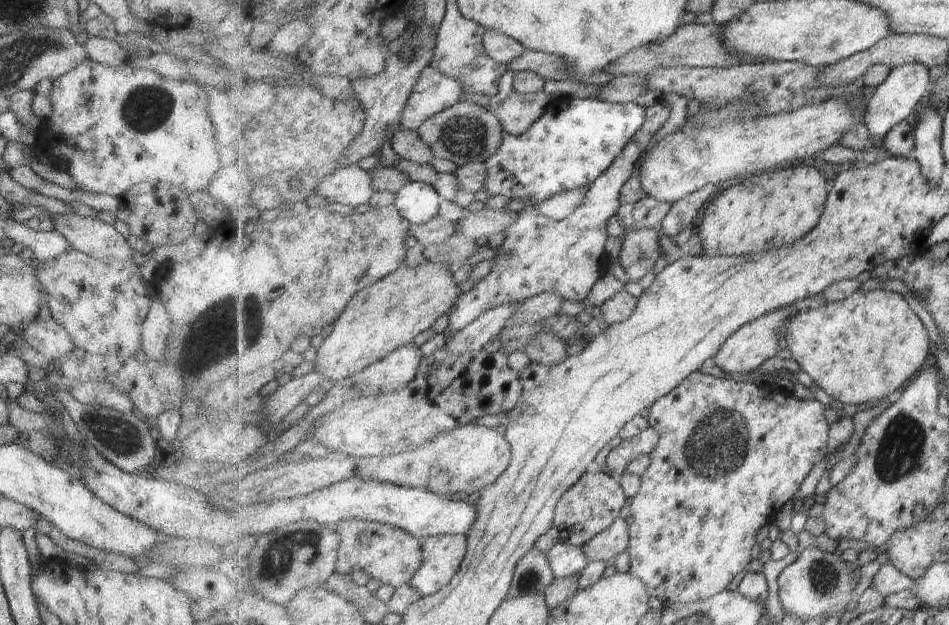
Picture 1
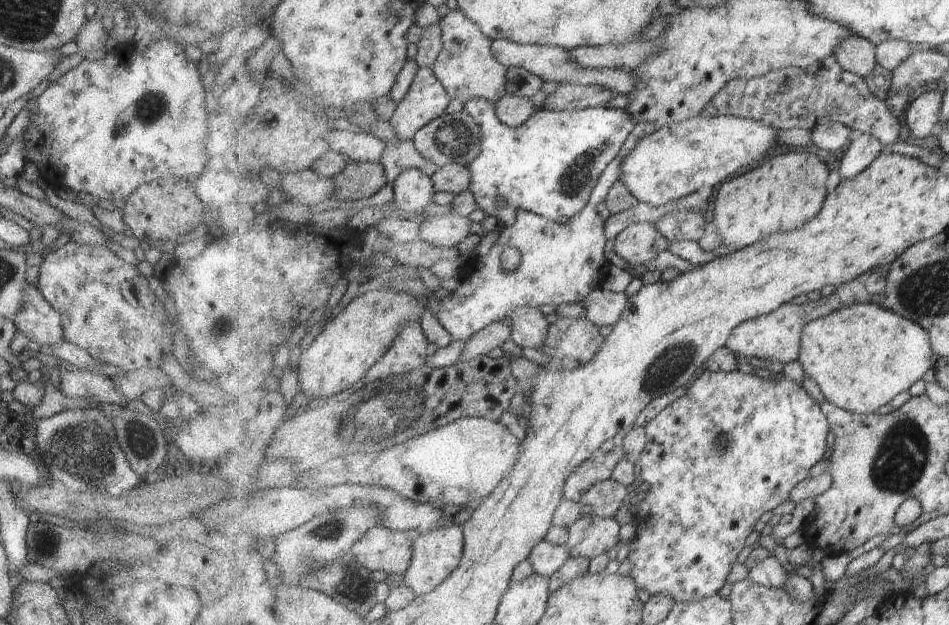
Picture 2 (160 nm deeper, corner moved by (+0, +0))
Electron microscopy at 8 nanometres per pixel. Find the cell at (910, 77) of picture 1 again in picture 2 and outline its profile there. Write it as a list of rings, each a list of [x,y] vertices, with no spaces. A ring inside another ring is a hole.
[[[863,134],[859,139],[851,142],[839,162],[838,172],[840,180],[857,178],[879,155],[883,142],[871,134]]]

